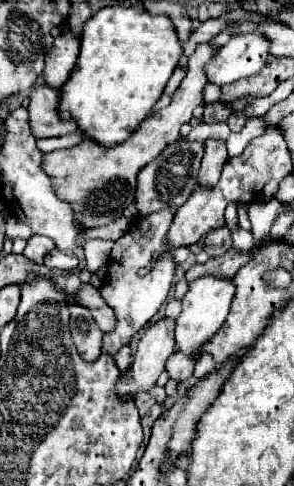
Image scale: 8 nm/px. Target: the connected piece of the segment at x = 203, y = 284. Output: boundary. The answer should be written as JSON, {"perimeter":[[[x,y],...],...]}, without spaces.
{"perimeter":[[[205,276],[205,278],[191,282],[189,292],[183,298],[183,310],[177,318],[177,328],[175,328],[177,350],[181,350],[183,354],[187,354],[191,360],[197,362],[201,358],[203,346],[211,340],[211,336],[217,334],[217,330],[225,322],[233,296],[235,296],[235,286],[231,284],[229,278],[219,280],[213,276]]]}

